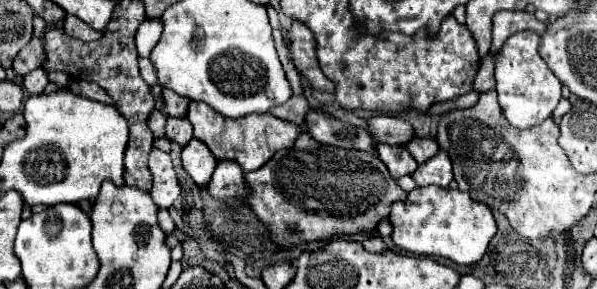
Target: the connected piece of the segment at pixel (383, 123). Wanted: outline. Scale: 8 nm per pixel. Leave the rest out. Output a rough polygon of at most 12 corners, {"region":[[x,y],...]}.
{"region":[[398,115],[372,117],[376,143],[404,145],[414,127]]}

